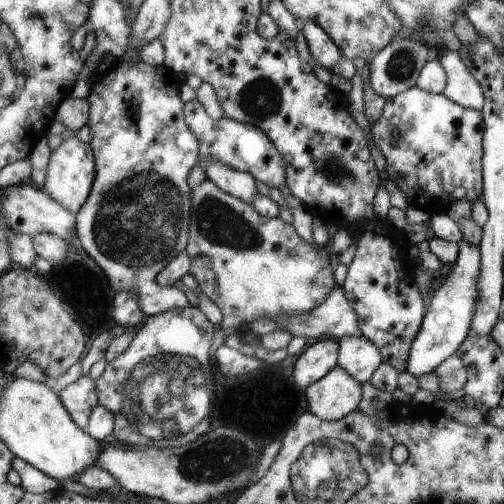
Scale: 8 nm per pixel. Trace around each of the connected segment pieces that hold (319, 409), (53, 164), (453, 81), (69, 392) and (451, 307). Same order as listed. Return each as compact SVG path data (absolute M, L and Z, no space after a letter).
M341 367L335 368L335 372L328 372L303 388L309 412L324 421L341 419L356 410L361 385Z
M77 136L63 139L55 149L50 151L46 166L46 175L41 188L50 197L54 197L63 208L76 213L86 202L90 194L91 183L94 180L95 169L94 151L89 143L80 141Z
M445 47L435 56L446 74L446 85L442 95L459 106L481 110L485 93L481 92L481 85L474 79L470 69L463 64L460 56Z
M81 375L58 392L63 408L80 429L87 424L92 408L98 404L95 381L89 375Z
M460 240L458 253L445 282L426 299L426 314L421 328L410 344L404 372L415 378L430 373L448 356L454 354L457 347L468 336L468 328L473 316L476 298L476 278L480 267L480 250L477 246Z

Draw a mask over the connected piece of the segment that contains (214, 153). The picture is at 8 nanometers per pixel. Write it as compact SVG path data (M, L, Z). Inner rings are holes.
M196 98L185 103L182 113L187 128L190 128L198 140L198 164L202 170L210 161L217 161L230 166L233 170L250 174L255 180L266 184L269 189L279 189L286 184L285 158L262 130L223 116L213 120L207 116L205 109Z

